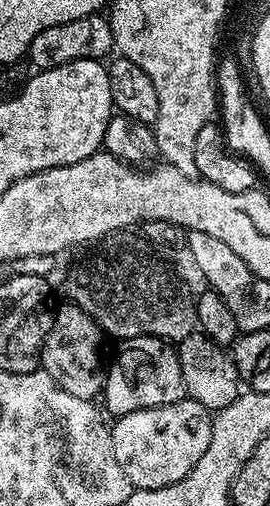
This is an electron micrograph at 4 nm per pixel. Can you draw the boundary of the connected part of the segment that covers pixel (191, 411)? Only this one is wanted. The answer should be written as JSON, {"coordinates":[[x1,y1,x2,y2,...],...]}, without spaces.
{"coordinates":[[193,400,164,404,128,412,113,423,110,439,116,460,124,468,134,490,155,490,174,486,196,468,204,448,208,448,212,418,205,406]]}

